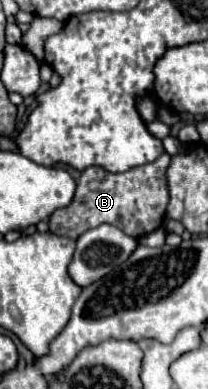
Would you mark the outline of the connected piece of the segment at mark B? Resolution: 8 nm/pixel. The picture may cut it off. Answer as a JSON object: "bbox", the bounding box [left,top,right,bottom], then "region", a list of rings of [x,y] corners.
{"bbox":[49,153,171,239],"region":[[[163,153],[153,163],[145,163],[141,167],[133,167],[125,173],[111,173],[103,167],[87,167],[79,181],[73,203],[67,209],[57,209],[49,219],[49,231],[53,235],[77,239],[87,229],[93,229],[101,223],[109,223],[119,227],[123,233],[139,239],[161,225],[161,217],[165,215],[165,207],[169,203],[167,191],[167,167],[171,157]]]}

